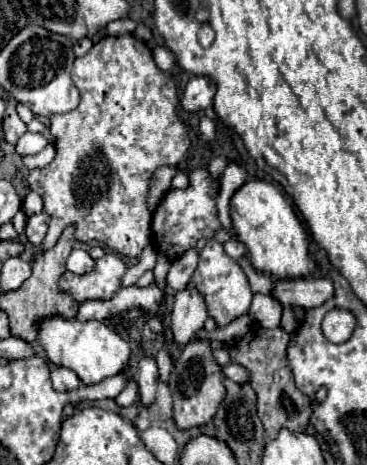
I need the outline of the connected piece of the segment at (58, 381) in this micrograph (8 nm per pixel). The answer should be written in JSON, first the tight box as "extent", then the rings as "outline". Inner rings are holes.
{"extent":[51,367,81,391],"outline":[[[57,367],[51,373],[51,381],[53,381],[55,391],[73,391],[81,385],[79,377],[71,369],[65,369],[65,367]]]}

